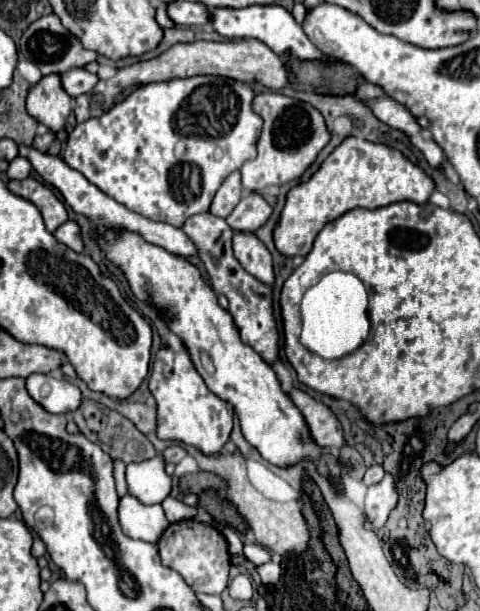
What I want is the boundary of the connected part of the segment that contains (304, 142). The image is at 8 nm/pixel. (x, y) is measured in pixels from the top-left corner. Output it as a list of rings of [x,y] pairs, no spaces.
[[[279,92],[257,94],[253,98],[253,112],[261,114],[263,132],[257,142],[257,150],[259,150],[257,158],[241,166],[243,188],[247,192],[263,190],[269,184],[279,186],[299,178],[331,138],[327,132],[325,120],[317,108],[313,108],[307,102],[299,102],[295,98],[283,96]]]

